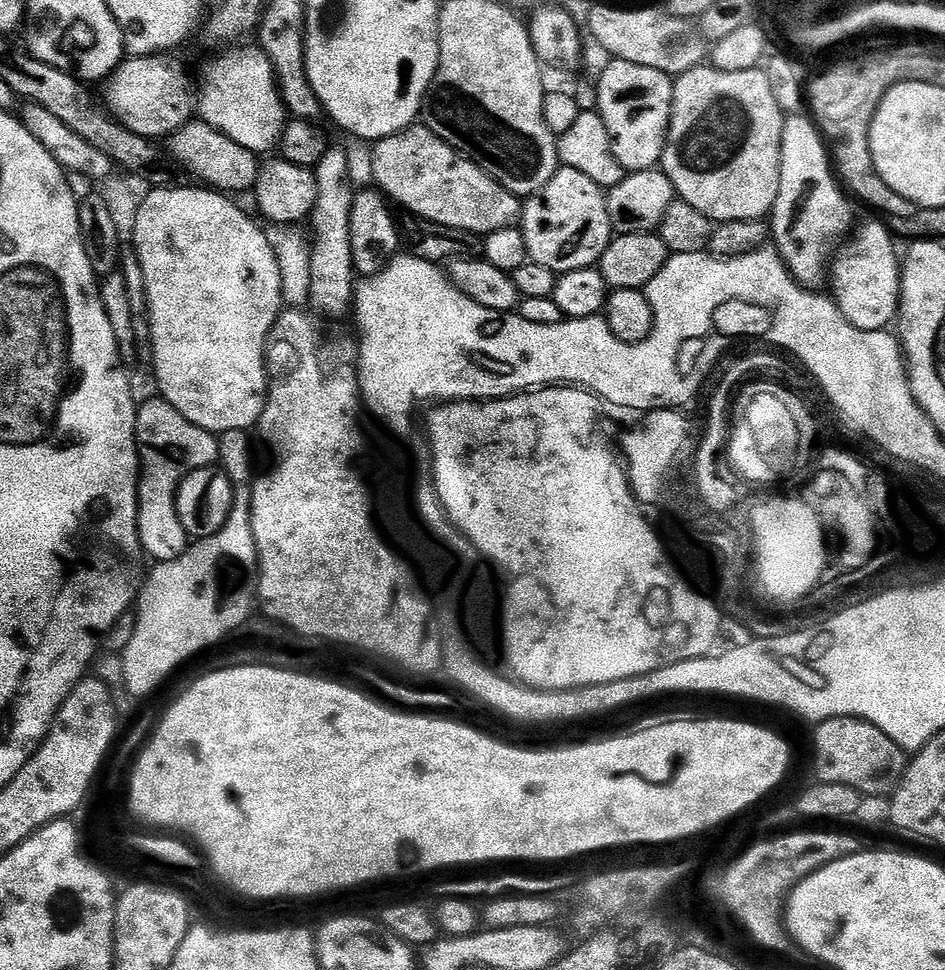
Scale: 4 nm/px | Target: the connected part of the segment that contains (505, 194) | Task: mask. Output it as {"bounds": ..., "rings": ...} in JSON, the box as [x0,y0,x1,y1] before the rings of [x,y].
{"bounds":[372,123,522,234],"rings":[[[413,123],[411,128],[404,128],[401,132],[395,132],[390,134],[386,138],[375,141],[374,147],[376,148],[372,152],[372,176],[376,179],[375,187],[379,189],[381,193],[389,201],[401,204],[405,209],[405,213],[420,216],[424,220],[429,220],[435,224],[441,224],[442,226],[450,226],[454,230],[466,230],[467,232],[475,232],[477,234],[487,234],[494,230],[506,230],[507,228],[515,228],[521,223],[522,220],[522,200],[521,197],[516,196],[510,190],[503,188],[499,182],[490,174],[486,174],[476,163],[468,159],[467,156],[463,156],[462,153],[457,152],[456,149],[450,147],[442,138],[438,138],[430,129],[425,128],[423,123]]]}

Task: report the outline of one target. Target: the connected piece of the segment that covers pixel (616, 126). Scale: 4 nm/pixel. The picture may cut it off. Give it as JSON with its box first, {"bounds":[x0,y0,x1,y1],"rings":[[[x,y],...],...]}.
{"bounds":[596,58,673,173],"rings":[[[615,58],[607,62],[609,64],[596,84],[596,106],[602,122],[606,122],[614,158],[622,162],[625,173],[656,168],[664,153],[672,117],[673,77],[662,70],[638,66],[634,62]]]}

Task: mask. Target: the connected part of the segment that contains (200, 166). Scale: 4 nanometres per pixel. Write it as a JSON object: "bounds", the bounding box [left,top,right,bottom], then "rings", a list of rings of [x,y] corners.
{"bounds":[166,118,262,194],"rings":[[[199,118],[183,124],[176,132],[173,132],[167,141],[166,148],[177,165],[187,175],[189,172],[196,179],[193,181],[203,182],[209,189],[217,192],[248,194],[255,189],[258,182],[258,174],[262,167],[261,157],[257,153],[246,150],[246,146],[238,146],[238,142],[226,138],[226,134],[222,134],[216,128],[211,128]]]}

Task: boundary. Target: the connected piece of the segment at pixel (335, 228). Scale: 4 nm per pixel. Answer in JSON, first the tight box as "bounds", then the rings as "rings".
{"bounds":[308,147,356,316],"rings":[[[332,147],[325,149],[314,171],[318,198],[315,199],[314,210],[310,217],[315,243],[312,242],[310,246],[310,296],[308,302],[317,309],[314,309],[317,313],[342,316],[347,310],[349,313],[356,288],[349,228],[353,198],[356,192],[350,182],[350,164],[344,151]]]}

